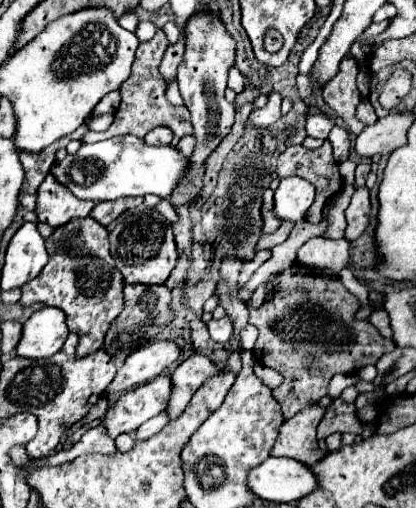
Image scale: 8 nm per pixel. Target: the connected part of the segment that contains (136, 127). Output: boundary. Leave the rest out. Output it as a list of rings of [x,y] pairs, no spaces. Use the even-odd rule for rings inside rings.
[[[162,30],[156,32],[156,36],[150,42],[144,42],[138,46],[136,50],[136,60],[132,64],[132,74],[130,78],[120,86],[120,94],[122,94],[122,102],[120,108],[114,114],[114,122],[106,132],[88,132],[82,142],[98,142],[104,138],[112,138],[112,136],[124,136],[124,134],[134,134],[138,138],[144,138],[152,128],[156,126],[168,126],[174,130],[174,136],[182,138],[192,134],[192,124],[190,124],[190,116],[188,116],[188,108],[184,106],[172,106],[166,100],[166,82],[158,72],[158,64],[162,60],[162,54],[168,46],[166,34]]]

